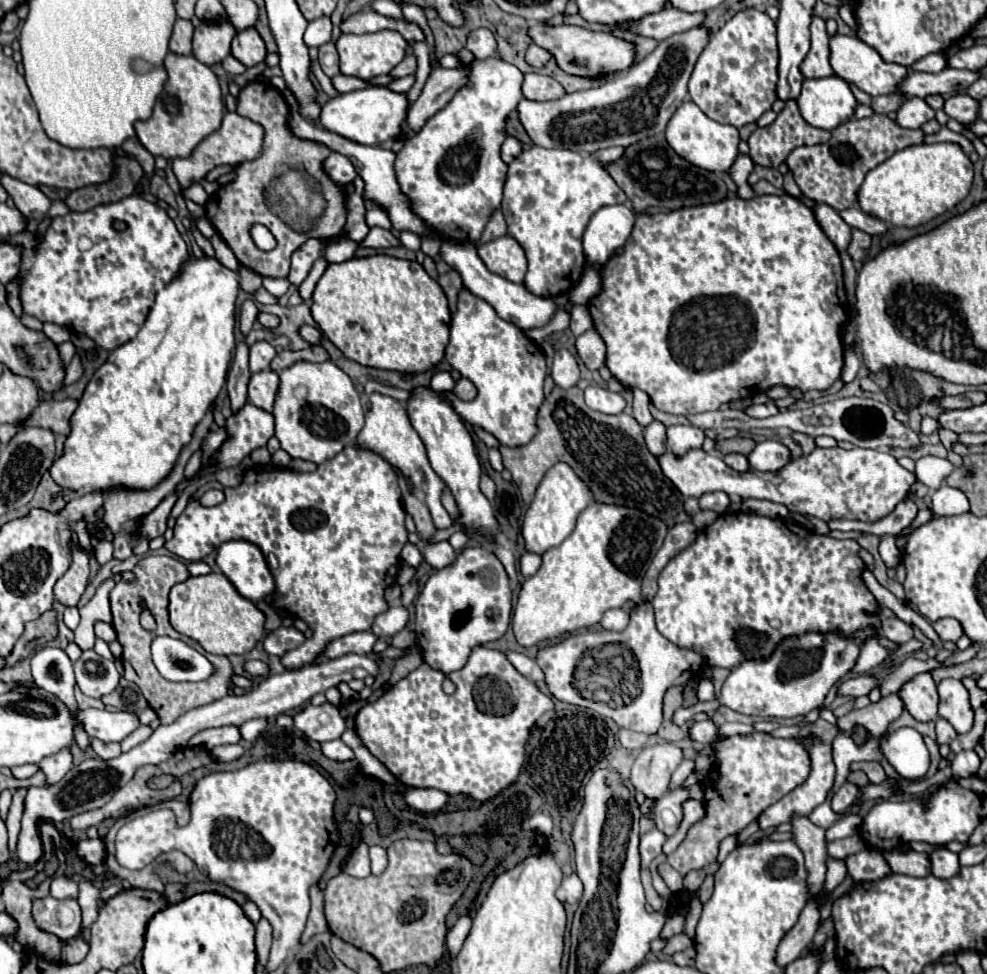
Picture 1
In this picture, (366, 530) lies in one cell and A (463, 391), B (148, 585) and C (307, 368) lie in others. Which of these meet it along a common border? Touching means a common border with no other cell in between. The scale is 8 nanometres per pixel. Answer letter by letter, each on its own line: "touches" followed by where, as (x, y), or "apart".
A: apart
B: touches (179, 558)
C: touches (336, 454)

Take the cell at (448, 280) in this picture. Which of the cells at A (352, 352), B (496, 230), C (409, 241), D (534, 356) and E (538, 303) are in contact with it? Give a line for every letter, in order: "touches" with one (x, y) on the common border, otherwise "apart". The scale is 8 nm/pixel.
A: touches (445, 296)
B: apart
C: apart
D: touches (456, 301)
E: touches (458, 273)

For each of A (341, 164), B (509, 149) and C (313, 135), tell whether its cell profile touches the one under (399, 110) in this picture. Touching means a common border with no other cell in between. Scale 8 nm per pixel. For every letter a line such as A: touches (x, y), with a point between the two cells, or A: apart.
A: apart
B: apart
C: touches (346, 137)

